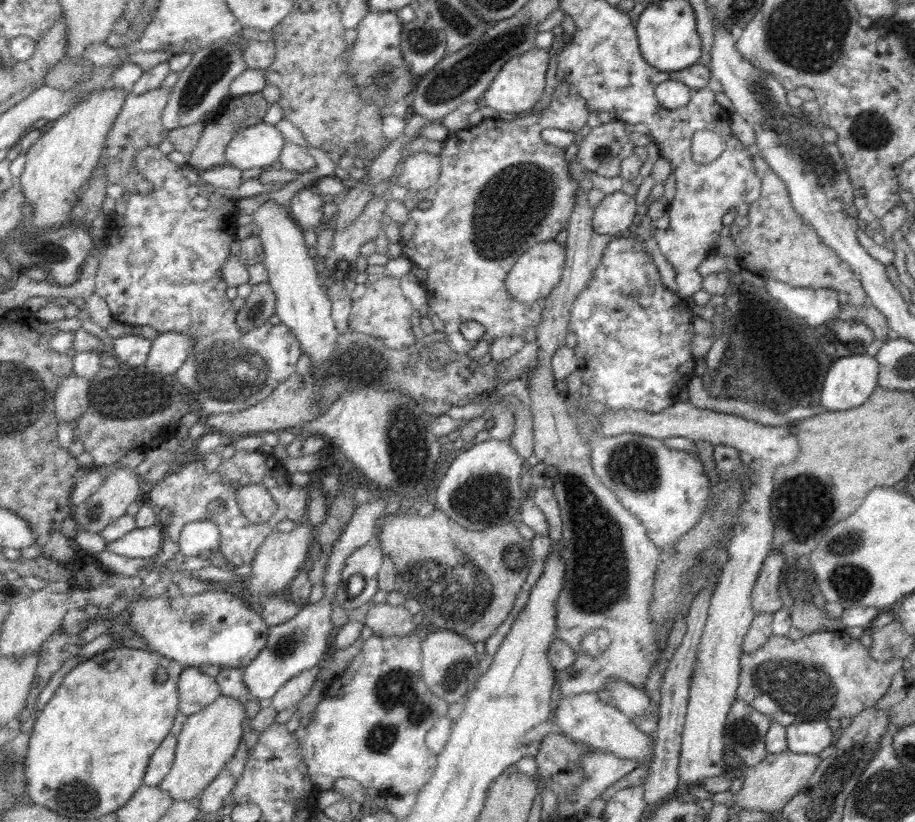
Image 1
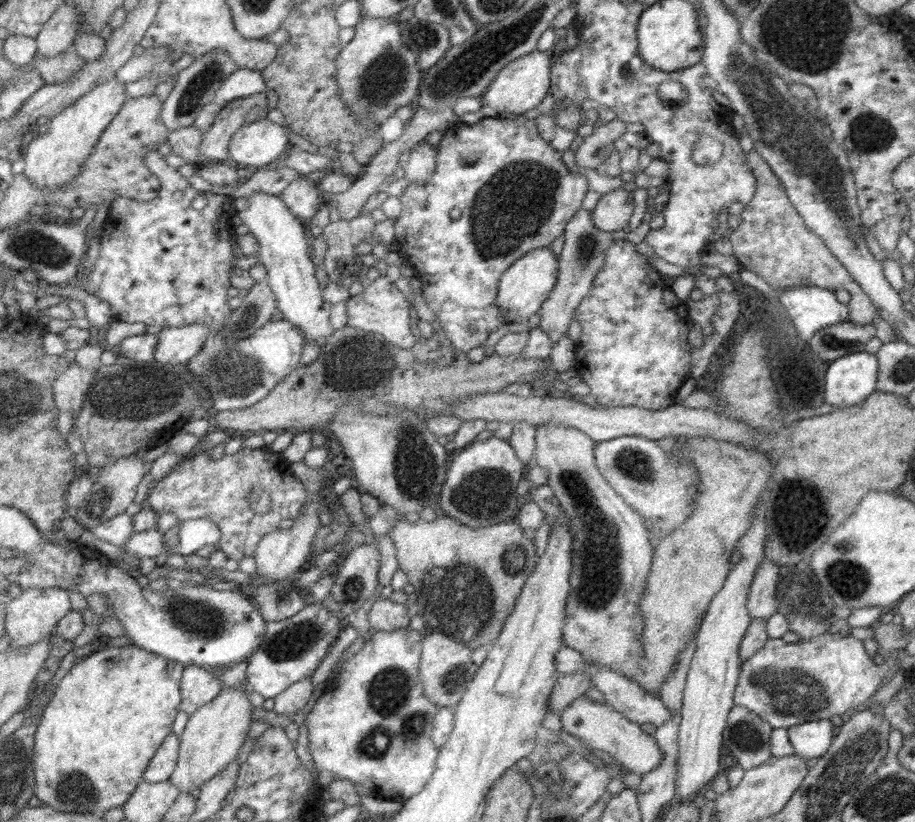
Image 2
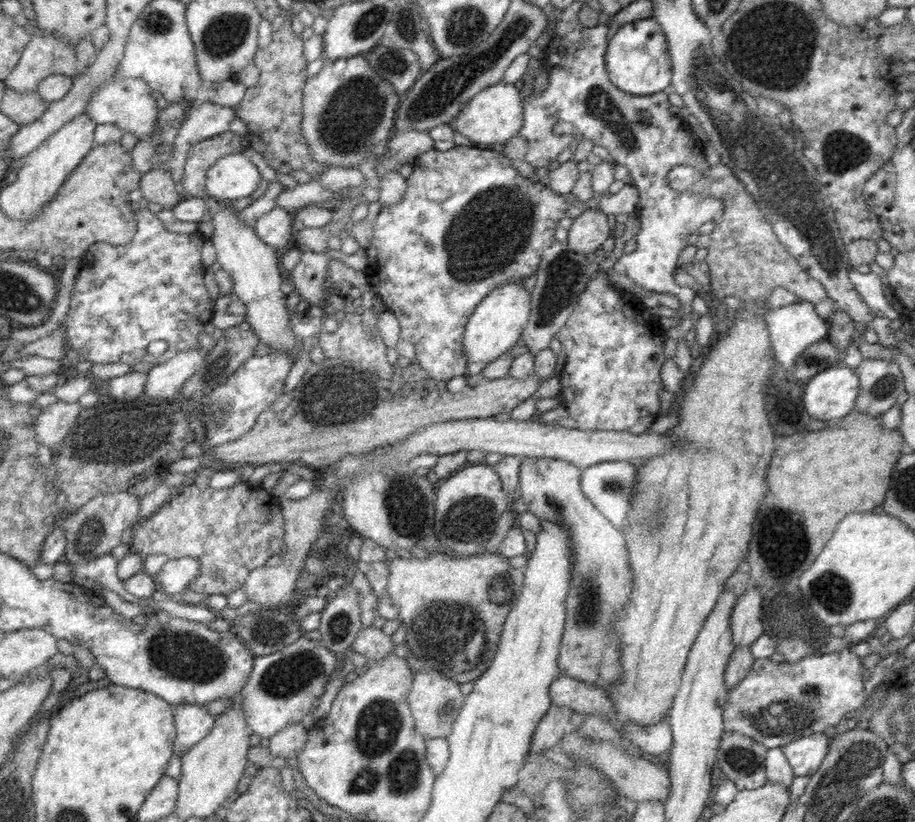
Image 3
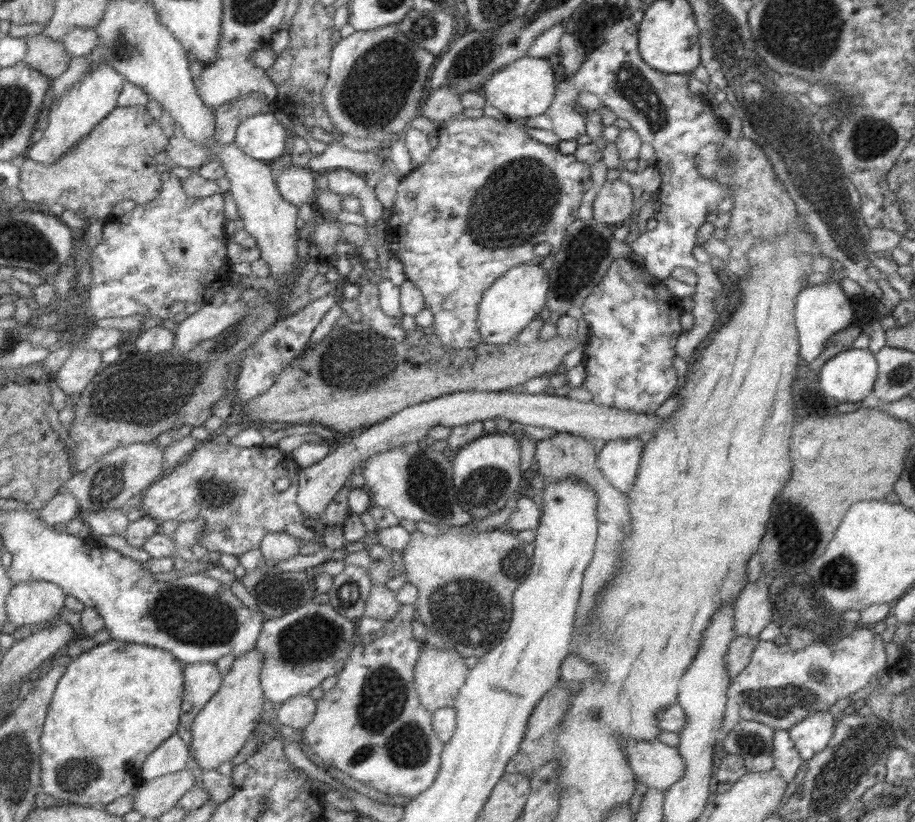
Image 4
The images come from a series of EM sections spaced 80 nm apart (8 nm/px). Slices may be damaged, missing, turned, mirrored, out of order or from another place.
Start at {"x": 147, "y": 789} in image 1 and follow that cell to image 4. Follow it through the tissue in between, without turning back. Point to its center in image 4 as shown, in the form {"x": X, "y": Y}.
{"x": 154, "y": 798}

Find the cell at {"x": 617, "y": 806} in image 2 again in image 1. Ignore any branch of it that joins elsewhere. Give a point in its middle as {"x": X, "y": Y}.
{"x": 622, "y": 811}

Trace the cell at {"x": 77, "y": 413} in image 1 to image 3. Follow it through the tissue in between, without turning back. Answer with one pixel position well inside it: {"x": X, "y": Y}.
{"x": 60, "y": 419}

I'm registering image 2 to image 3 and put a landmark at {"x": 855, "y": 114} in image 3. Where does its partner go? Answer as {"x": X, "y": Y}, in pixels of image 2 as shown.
{"x": 884, "y": 99}

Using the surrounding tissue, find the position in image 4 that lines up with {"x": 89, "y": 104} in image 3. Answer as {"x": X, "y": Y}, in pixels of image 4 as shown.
{"x": 119, "y": 62}

